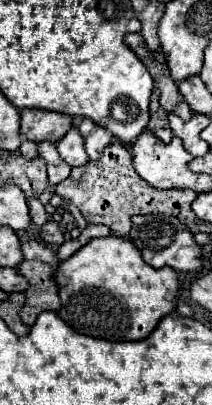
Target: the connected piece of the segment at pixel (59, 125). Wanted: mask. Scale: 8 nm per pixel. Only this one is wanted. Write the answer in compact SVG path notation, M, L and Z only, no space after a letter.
M24 109L22 111L22 135L28 141L60 141L72 127L72 117L64 113L50 113L42 109Z

